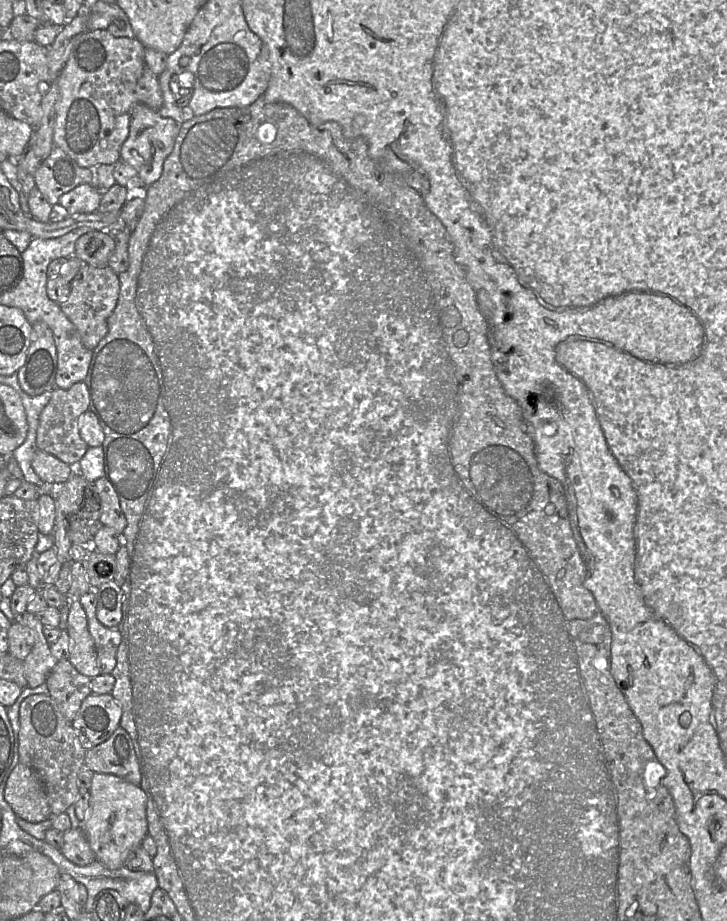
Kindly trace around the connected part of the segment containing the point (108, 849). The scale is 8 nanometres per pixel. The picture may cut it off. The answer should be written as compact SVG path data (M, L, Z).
M105 773L93 774L89 792L89 811L82 830L96 860L110 870L119 869L125 865L130 851L141 846L148 835L147 797L139 786Z

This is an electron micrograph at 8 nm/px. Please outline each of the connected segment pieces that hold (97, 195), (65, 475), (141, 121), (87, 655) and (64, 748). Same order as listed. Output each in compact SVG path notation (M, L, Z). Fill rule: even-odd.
M82 184L63 194L59 199L69 216L98 211L103 192L93 184Z
M38 448L32 461L32 468L50 488L62 486L73 475L73 471L68 464Z
M137 104L131 112L129 135L121 147L121 160L138 171L138 181L131 185L132 192L148 188L156 182L163 170L165 159L172 152L179 132L179 123L172 118L161 117L157 110Z
M71 599L66 629L70 638L69 661L90 679L101 674L97 650L88 629L87 616L79 599Z
M50 695L26 698L19 712L19 762L35 770L40 776L52 816L66 813L79 794L78 774L84 764L86 751L70 723Z

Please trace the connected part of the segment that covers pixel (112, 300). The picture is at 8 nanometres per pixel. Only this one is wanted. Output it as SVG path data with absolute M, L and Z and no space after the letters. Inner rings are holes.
M89 266L86 276L78 285L71 287L67 299L59 304L80 333L82 344L91 351L108 332L108 318L116 307L119 290L118 275L110 266Z

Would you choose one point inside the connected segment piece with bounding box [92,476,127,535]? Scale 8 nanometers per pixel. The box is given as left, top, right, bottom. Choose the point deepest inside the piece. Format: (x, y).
(111, 515)

